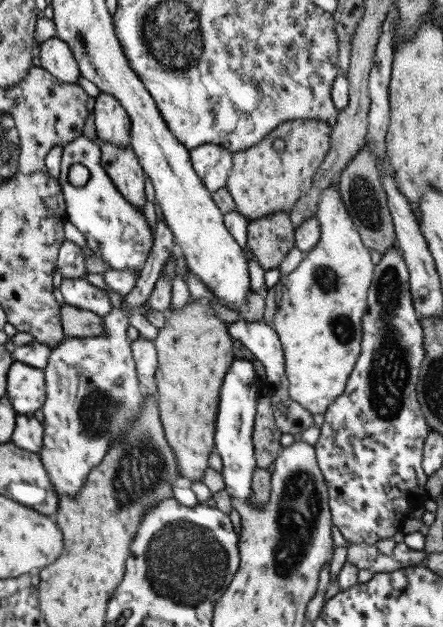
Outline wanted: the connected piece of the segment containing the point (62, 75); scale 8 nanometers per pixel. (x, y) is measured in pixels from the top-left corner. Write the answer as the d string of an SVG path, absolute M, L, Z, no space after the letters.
M56 36L40 45L39 65L64 83L77 84L82 76L71 48Z

